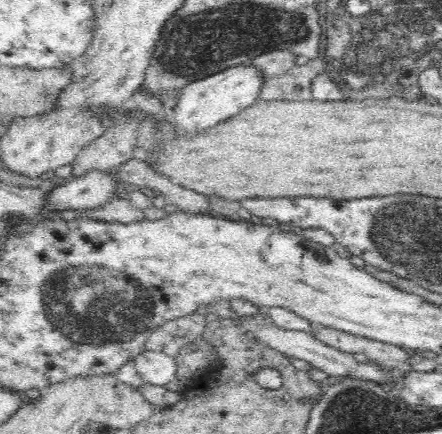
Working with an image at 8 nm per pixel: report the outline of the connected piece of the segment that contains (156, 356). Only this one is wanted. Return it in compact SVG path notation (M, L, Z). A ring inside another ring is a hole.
M158 351L143 352L133 360L136 376L140 382L152 386L166 386L178 380L176 357Z

